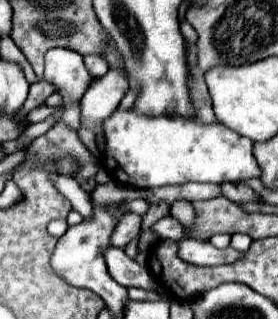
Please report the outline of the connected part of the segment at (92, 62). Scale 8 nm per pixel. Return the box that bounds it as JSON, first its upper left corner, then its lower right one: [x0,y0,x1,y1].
[84,55,109,77]

